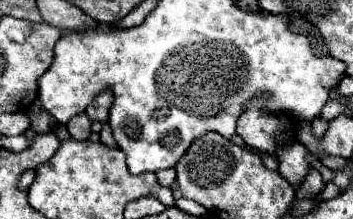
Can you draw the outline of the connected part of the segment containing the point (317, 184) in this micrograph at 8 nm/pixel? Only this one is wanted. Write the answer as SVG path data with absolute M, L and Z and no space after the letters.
M310 167L306 179L302 181L302 187L298 187L298 191L296 191L296 199L302 199L302 197L310 197L312 199L314 197L312 193L320 193L322 189L324 189L322 175L314 167Z

